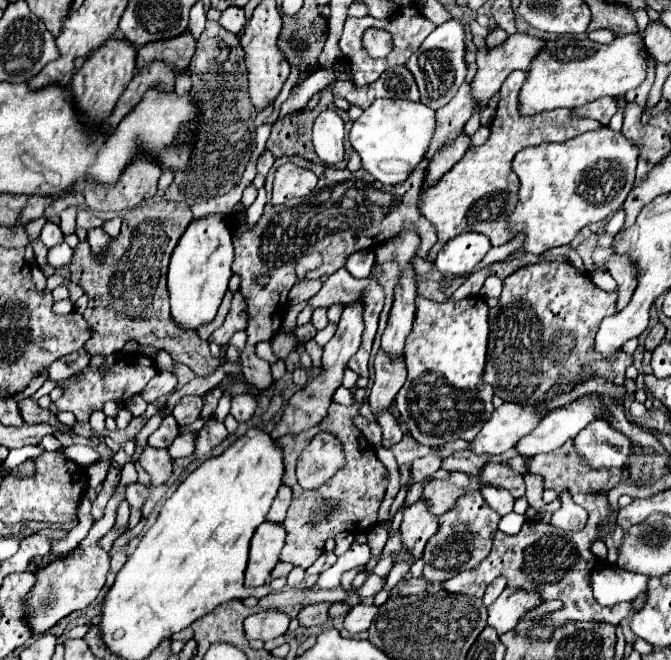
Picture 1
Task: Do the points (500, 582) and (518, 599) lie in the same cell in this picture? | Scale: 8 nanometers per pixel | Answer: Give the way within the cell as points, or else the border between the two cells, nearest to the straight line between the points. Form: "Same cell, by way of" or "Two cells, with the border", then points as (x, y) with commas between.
Two cells, with the border (487, 609), (490, 604), (496, 601), (496, 598), (502, 594), (507, 586)

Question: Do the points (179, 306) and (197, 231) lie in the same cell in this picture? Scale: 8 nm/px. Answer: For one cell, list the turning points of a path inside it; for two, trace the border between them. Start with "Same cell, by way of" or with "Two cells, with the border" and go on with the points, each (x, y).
Same cell, by way of (186, 288)

